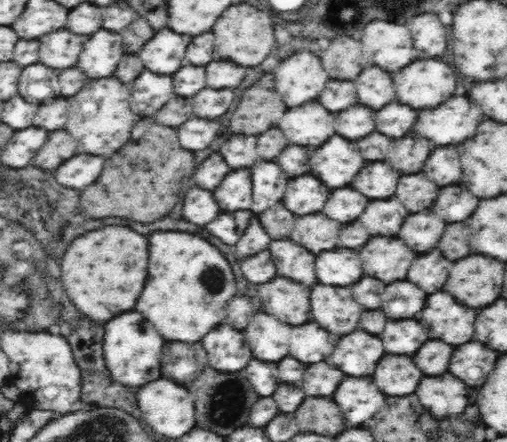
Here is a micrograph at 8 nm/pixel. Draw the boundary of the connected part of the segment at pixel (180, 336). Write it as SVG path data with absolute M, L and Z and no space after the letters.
M155 231L149 235L149 279L137 301L135 311L143 313L155 329L171 341L195 343L225 319L225 307L237 293L237 281L225 255L205 239L181 231Z

